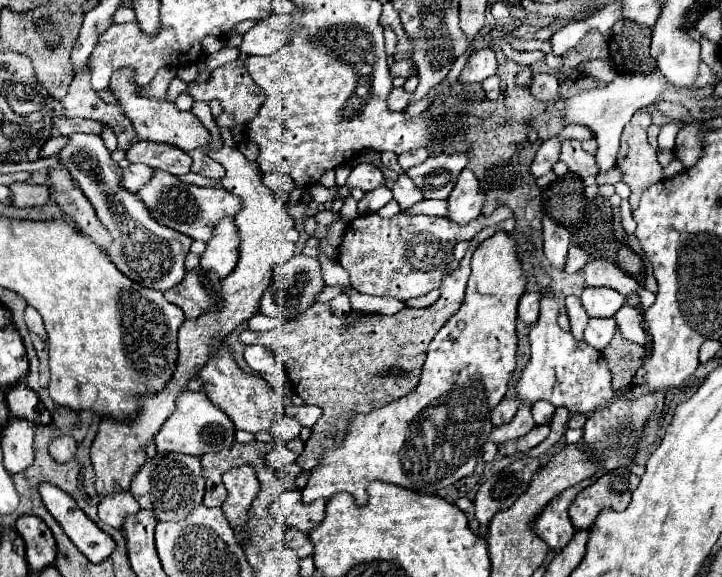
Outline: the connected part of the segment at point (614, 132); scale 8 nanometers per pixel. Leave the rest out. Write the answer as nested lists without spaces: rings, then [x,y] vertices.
[[[652,73],[652,75],[616,75],[614,81],[602,89],[590,89],[590,91],[582,91],[570,99],[566,99],[566,107],[564,107],[564,123],[572,123],[572,125],[586,125],[594,131],[594,137],[598,141],[598,165],[600,171],[608,171],[610,167],[616,165],[616,155],[618,155],[618,147],[620,147],[620,135],[624,125],[632,119],[632,115],[644,107],[644,105],[652,105],[656,101],[656,97],[660,97],[666,87],[676,87],[682,89],[678,85],[672,85],[670,81],[664,79],[664,75],[660,73]]]

